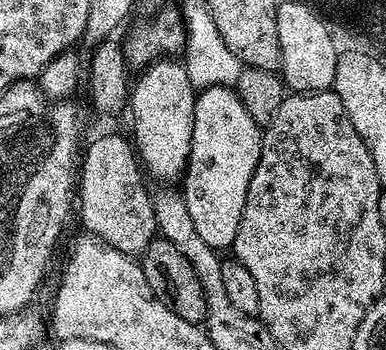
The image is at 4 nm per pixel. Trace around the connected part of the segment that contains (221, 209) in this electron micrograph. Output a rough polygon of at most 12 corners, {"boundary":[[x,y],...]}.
{"boundary":[[232,87],[197,92],[183,195],[232,249],[262,129]]}

